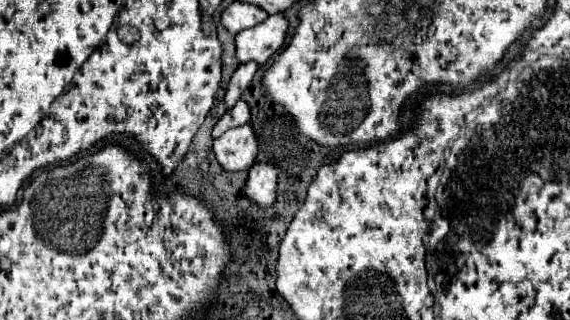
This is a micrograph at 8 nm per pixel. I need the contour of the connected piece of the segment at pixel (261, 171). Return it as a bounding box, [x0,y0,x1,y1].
[245,163,277,207]

